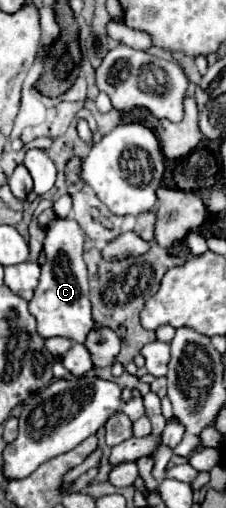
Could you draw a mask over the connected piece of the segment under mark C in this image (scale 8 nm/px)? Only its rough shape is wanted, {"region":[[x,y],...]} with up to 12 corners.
{"region":[[57,218],[29,312],[41,338],[93,330],[85,234]]}

